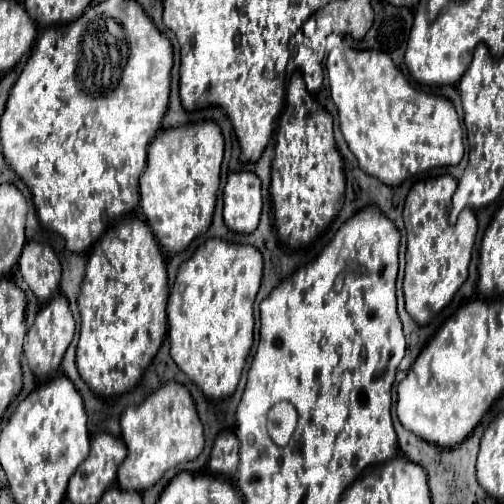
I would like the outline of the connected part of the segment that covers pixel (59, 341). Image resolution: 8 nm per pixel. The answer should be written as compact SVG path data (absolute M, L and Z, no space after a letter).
M57 293L57 295L53 295L53 299L49 299L47 305L43 305L43 309L37 313L35 323L27 331L23 355L27 357L27 363L35 377L43 379L43 377L49 377L59 371L61 359L73 339L73 333L75 333L75 319L69 311L69 301L63 293Z

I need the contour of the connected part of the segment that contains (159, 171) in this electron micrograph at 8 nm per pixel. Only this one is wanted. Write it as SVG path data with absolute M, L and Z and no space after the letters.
M215 121L159 129L151 141L147 167L139 179L139 203L153 235L157 235L157 241L167 253L183 251L195 237L209 229L219 189L223 149L225 141Z

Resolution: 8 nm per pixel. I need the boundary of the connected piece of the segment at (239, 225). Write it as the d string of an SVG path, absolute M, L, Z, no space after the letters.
M251 171L229 173L223 189L225 225L237 233L251 233L261 217L261 181Z

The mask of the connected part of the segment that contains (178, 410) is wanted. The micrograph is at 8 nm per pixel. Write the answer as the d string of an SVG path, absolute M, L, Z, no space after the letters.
M175 381L163 383L141 405L123 411L121 437L127 445L127 457L119 467L117 485L125 491L149 489L163 477L167 469L197 459L205 443L203 425L197 417L195 401L187 387Z

